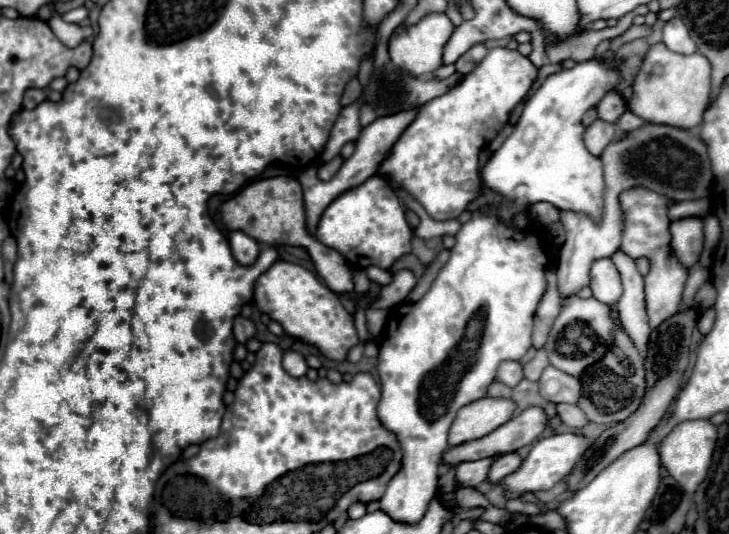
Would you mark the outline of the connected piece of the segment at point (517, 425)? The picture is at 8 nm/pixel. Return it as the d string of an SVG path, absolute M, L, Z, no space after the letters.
M526 408L522 414L508 420L504 426L496 428L494 432L486 434L484 438L464 442L460 446L452 446L444 452L444 464L460 464L480 458L494 458L508 452L514 452L538 438L538 434L546 426L546 414L542 408Z

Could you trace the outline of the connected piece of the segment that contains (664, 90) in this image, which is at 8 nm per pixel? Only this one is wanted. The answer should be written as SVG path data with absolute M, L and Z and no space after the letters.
M656 44L646 52L640 72L634 76L634 98L630 110L646 122L696 128L700 126L702 114L710 102L710 74L712 66L704 54L696 52L684 56L670 52L664 44Z

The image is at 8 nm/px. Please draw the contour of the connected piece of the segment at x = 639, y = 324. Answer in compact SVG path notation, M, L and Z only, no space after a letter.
M616 250L610 258L616 264L620 278L622 278L622 286L624 286L624 292L622 292L620 300L616 302L616 310L620 314L624 330L628 330L632 342L636 344L640 354L644 356L648 350L650 328L648 328L648 320L644 318L644 282L642 282L642 276L636 270L636 262L628 254L624 254L622 250Z

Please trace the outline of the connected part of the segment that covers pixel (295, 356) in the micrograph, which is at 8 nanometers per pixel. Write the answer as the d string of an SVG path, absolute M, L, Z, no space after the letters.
M286 352L284 358L282 358L282 366L284 370L290 374L290 376L304 376L308 366L306 366L306 360L298 354L298 352Z

